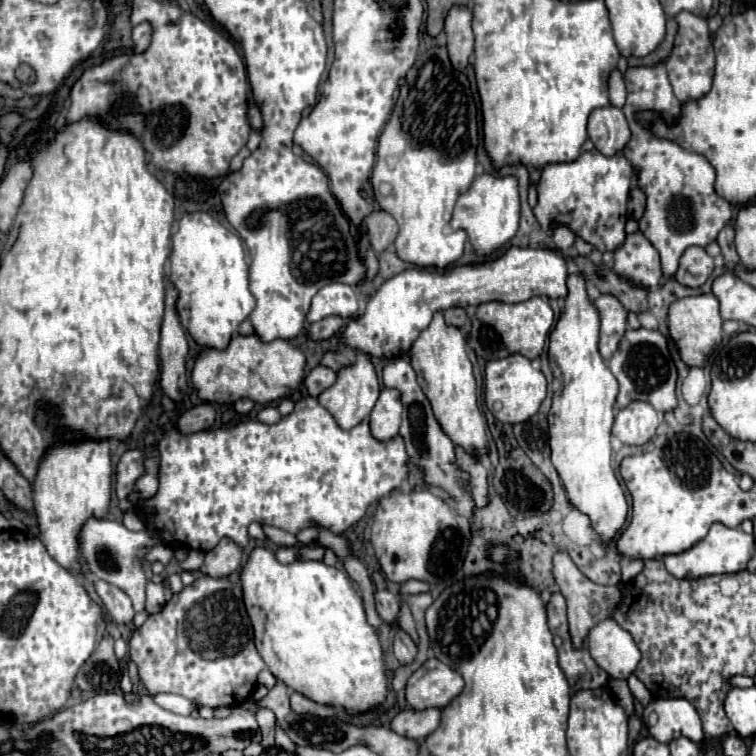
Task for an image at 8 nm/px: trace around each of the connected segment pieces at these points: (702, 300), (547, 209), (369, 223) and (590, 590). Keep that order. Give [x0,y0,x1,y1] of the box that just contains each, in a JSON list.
[[669,294,723,366],[533,150,633,252],[365,210,397,254],[553,552,621,648]]

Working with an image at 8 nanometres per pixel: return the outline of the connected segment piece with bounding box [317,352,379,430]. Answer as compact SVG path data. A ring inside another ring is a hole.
M355 352L353 364L347 366L347 368L341 368L337 372L335 384L331 388L327 388L317 400L331 412L331 416L335 418L335 422L341 428L349 430L349 428L357 426L361 420L365 420L371 414L377 398L379 398L379 378L375 374L375 368L373 368L373 364L371 364L367 354Z

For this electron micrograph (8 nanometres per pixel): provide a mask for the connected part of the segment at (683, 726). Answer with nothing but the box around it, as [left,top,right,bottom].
[643,698,705,744]

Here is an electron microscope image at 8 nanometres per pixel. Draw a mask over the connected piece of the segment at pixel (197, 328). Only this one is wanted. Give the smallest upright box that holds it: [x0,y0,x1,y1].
[171,212,255,350]

